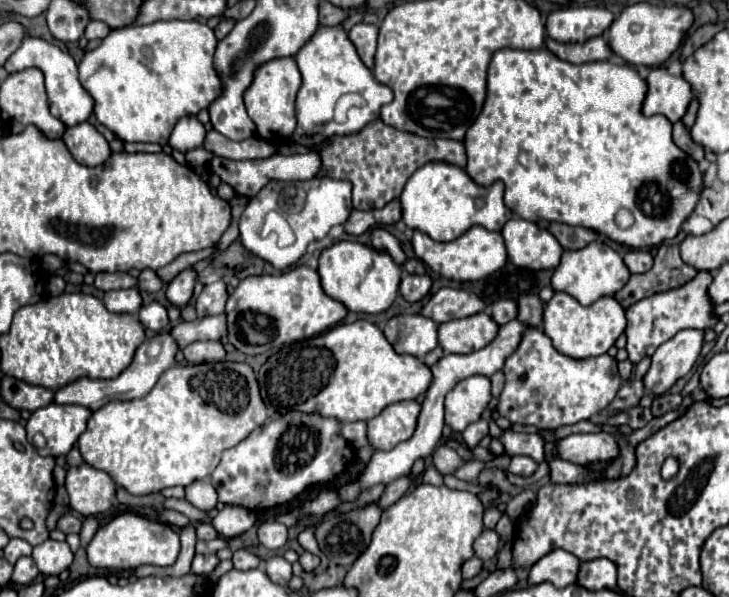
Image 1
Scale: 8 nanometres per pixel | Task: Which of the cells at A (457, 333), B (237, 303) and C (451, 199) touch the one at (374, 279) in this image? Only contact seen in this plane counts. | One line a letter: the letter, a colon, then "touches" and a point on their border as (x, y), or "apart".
A: apart
B: touches (331, 296)
C: apart

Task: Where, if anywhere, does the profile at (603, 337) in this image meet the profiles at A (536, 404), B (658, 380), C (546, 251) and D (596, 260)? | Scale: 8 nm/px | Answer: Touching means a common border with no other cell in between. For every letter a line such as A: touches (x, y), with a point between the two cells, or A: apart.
A: touches (567, 354)
B: apart
C: apart
D: touches (579, 301)

